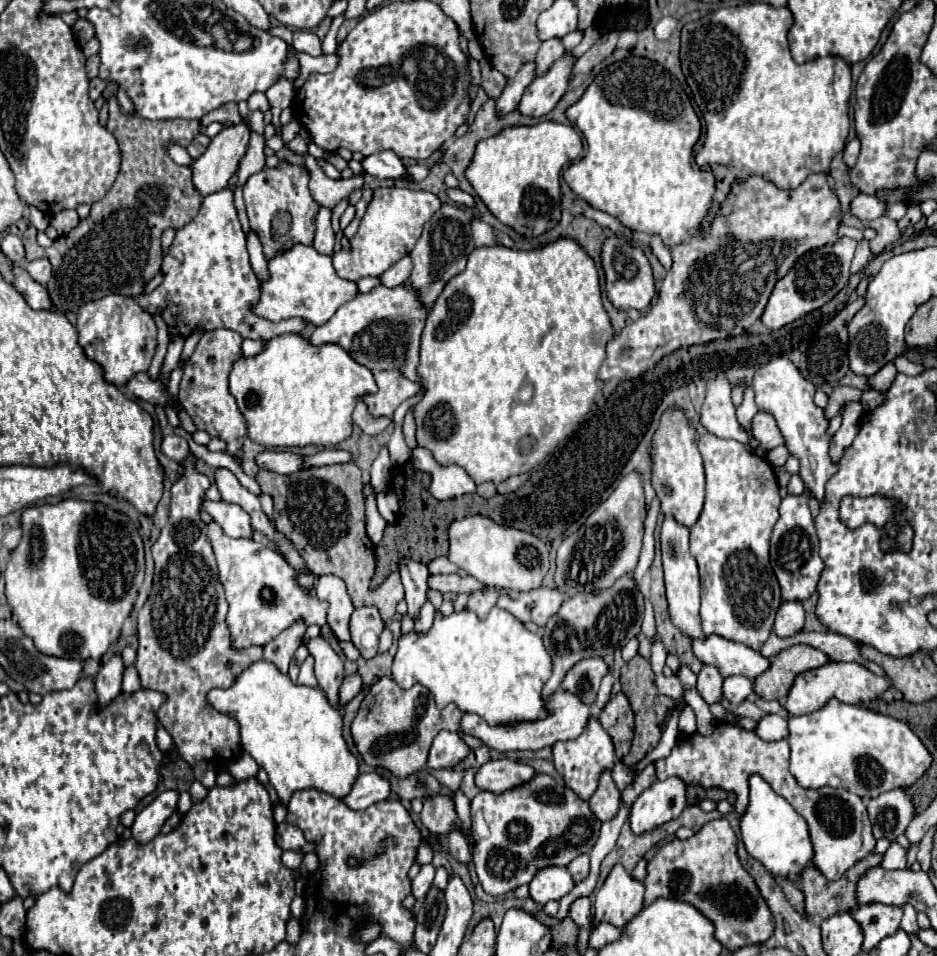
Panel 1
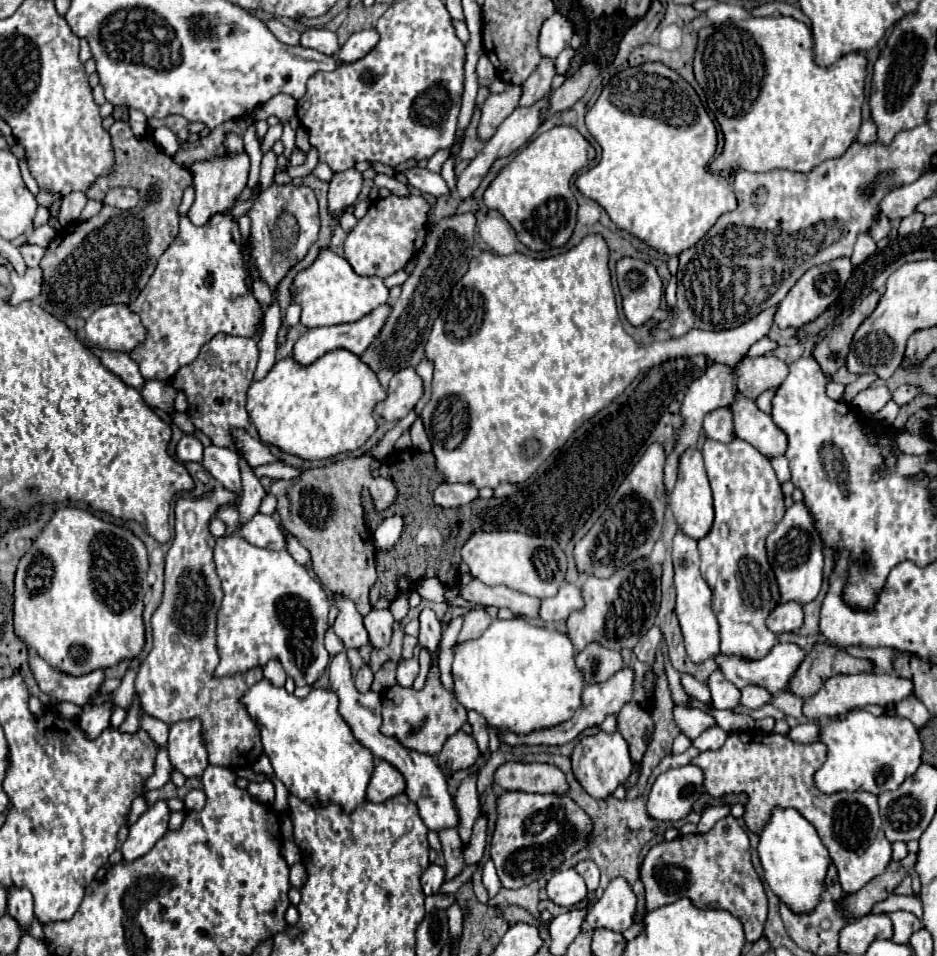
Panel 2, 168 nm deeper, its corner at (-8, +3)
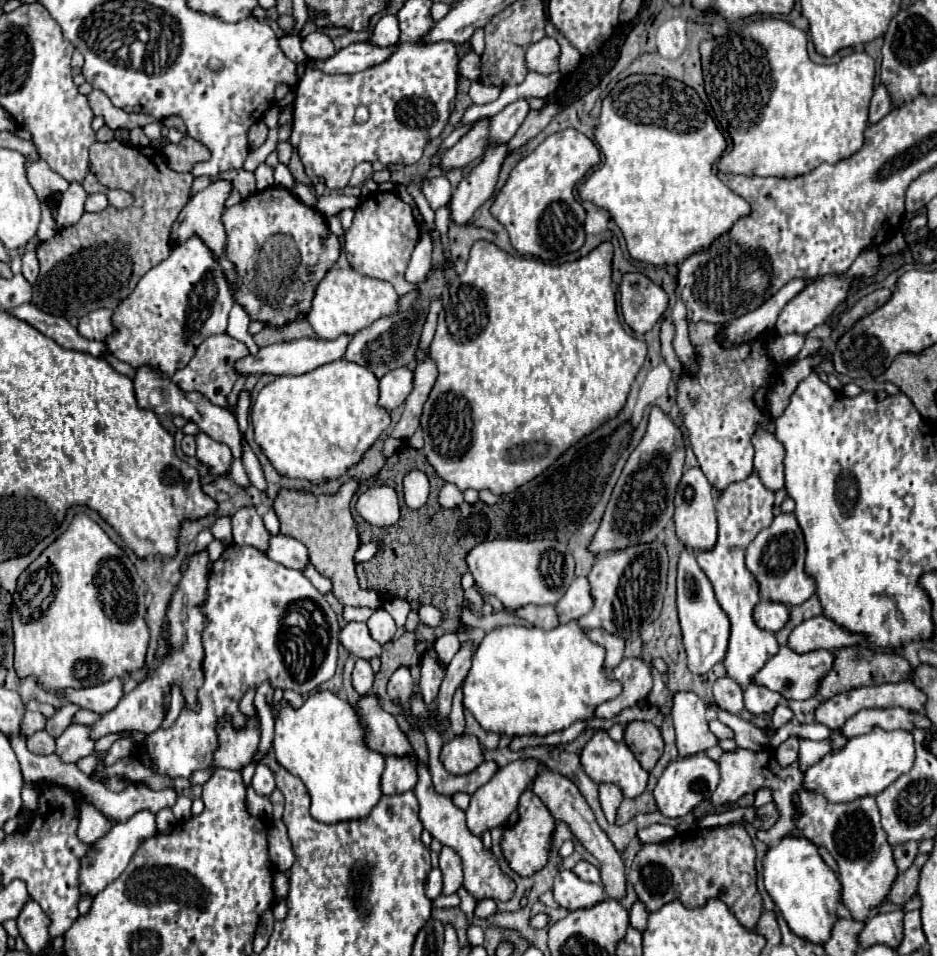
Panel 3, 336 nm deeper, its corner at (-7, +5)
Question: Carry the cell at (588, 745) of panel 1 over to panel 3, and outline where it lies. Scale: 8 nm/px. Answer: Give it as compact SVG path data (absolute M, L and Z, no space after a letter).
M599 731L593 735L593 739L583 747L581 753L581 763L585 767L585 773L595 781L595 783L613 783L621 789L623 797L633 799L639 797L645 791L647 785L647 777L649 773L639 765L639 761L635 759L635 755L631 753L631 749L625 743L615 743L607 731Z

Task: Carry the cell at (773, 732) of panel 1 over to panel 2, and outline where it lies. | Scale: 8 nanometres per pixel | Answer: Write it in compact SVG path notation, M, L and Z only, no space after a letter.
M804 723L804 725L790 727L788 737L792 741L798 741L798 743L814 743L814 741L818 741L818 725L816 723Z

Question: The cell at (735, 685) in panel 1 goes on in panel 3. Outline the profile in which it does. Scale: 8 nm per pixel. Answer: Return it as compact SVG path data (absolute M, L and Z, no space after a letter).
M749 685L745 689L745 709L753 715L769 715L777 703L781 701L781 695L763 687L763 685Z

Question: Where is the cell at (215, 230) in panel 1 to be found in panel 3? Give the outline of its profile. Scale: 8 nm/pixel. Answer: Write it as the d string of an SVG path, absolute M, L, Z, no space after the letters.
M191 237L183 245L173 247L171 255L161 265L147 271L139 285L133 289L133 293L119 303L119 307L113 311L115 335L107 337L103 343L107 345L109 353L113 353L119 361L129 363L131 367L153 365L159 367L165 377L171 377L177 369L183 369L191 361L191 357L207 337L225 333L231 307L231 291L219 263L213 259L211 251L199 237Z

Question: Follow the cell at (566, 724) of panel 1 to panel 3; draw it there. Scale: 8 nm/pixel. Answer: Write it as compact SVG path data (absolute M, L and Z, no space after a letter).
M641 657L633 659L623 659L613 671L613 679L619 679L623 683L623 693L611 701L605 701L595 709L595 715L599 719L613 719L617 717L623 709L635 707L639 703L647 701L647 695L651 693L653 687L653 675L651 675L651 665L643 661Z

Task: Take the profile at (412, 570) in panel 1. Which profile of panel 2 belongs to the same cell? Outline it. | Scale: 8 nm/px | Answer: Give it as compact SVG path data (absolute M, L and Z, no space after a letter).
M430 607L422 609L422 613L420 613L420 633L418 633L420 645L430 649L430 653L434 655L434 651L440 643L440 635L442 635L442 627L440 627L436 613Z

